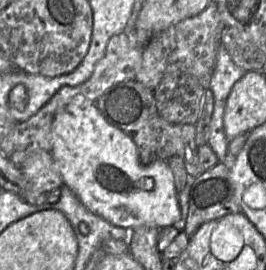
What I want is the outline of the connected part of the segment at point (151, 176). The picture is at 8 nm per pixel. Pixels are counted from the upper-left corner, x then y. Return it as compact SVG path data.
M76 95L69 104L58 110L52 125L52 143L50 153L64 185L70 188L90 211L126 229L141 225L151 225L160 229L180 220L178 193L166 160L143 162L133 140L122 130L109 124L94 102L84 95Z

